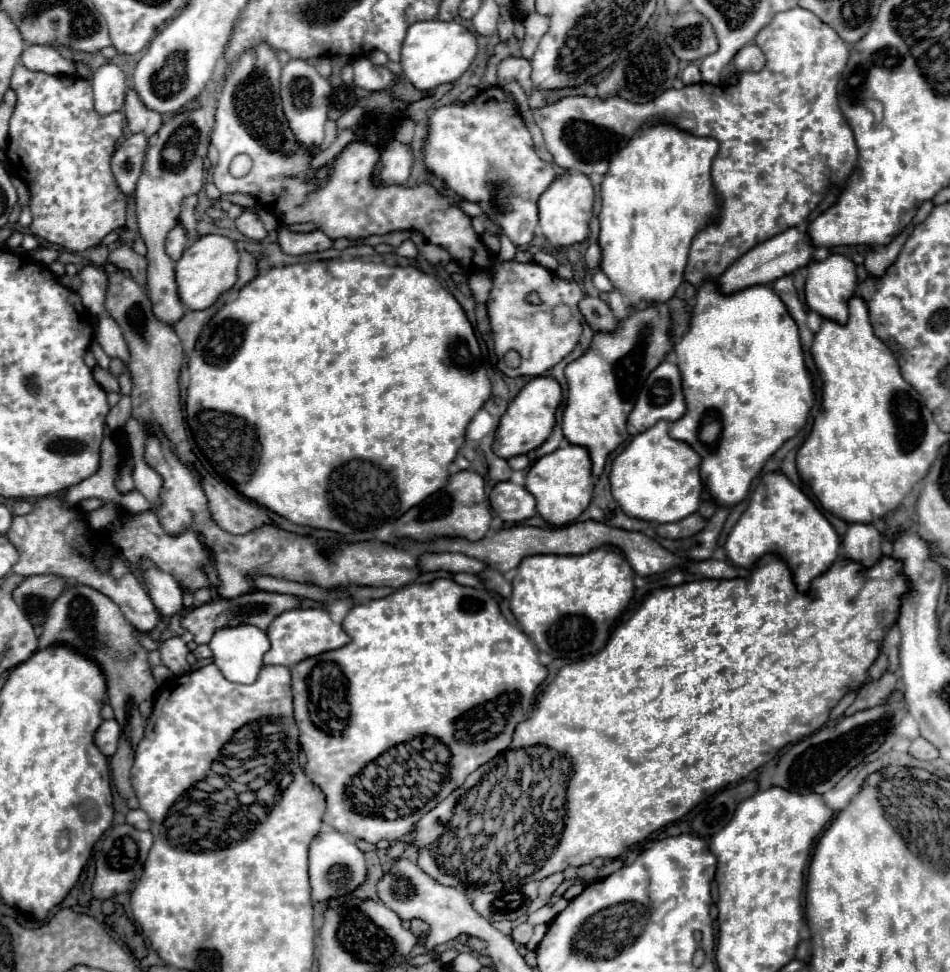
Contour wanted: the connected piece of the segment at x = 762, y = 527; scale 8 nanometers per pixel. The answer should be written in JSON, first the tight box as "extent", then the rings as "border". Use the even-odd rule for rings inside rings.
{"extent":[724,471,838,593],"border":[[[780,471],[766,473],[760,477],[756,489],[752,491],[750,503],[738,523],[732,527],[724,551],[726,557],[736,567],[752,567],[758,559],[772,553],[784,559],[788,569],[792,571],[794,585],[800,593],[810,589],[812,579],[826,573],[838,557],[838,535],[822,511],[796,487],[790,483],[786,475]]]}

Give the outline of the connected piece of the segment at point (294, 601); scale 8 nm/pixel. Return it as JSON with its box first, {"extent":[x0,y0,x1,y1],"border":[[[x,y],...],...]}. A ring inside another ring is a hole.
{"extent":[182,591,300,643],"border":[[[252,591],[234,599],[218,599],[218,601],[210,601],[210,603],[202,603],[190,611],[184,613],[182,617],[182,627],[186,631],[190,631],[194,635],[194,641],[200,643],[210,643],[212,635],[218,629],[224,627],[238,627],[238,625],[254,625],[262,631],[268,629],[268,625],[284,611],[288,609],[296,609],[300,605],[300,599],[296,595],[280,595],[280,593],[268,593],[268,591]]]}

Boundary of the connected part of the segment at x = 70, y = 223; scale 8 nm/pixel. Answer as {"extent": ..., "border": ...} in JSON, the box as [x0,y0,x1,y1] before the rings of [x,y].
{"extent":[6,65,126,251],"border":[[[16,65],[10,87],[18,101],[10,119],[6,153],[12,175],[22,179],[32,195],[30,231],[50,245],[60,245],[68,251],[84,251],[98,245],[104,235],[124,227],[126,195],[118,187],[110,169],[110,157],[118,139],[122,137],[124,115],[120,111],[98,115],[92,101],[90,79],[86,77],[74,79],[66,75],[48,75],[40,71],[28,71],[24,65]]]}

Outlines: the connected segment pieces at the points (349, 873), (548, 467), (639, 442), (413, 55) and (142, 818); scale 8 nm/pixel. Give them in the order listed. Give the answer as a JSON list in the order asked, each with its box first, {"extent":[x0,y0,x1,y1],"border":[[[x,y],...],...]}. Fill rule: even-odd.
[{"extent":[310,831,366,901],"border":[[[340,831],[320,833],[310,845],[310,885],[314,901],[328,901],[334,895],[352,893],[366,879],[364,853]]]},{"extent":[526,445,592,527],"border":[[[564,445],[550,455],[538,459],[526,473],[526,491],[536,499],[538,515],[556,527],[564,527],[574,523],[580,513],[588,507],[592,497],[592,483],[590,483],[590,457],[584,447],[578,445]]]},{"extent":[610,421,702,523],"border":[[[658,421],[644,433],[638,433],[628,447],[612,461],[610,491],[622,511],[630,517],[650,523],[674,523],[698,511],[702,499],[702,481],[698,475],[698,453],[686,443],[670,439],[666,421]]]},{"extent":[400,21,478,91],"border":[[[418,21],[408,27],[406,39],[402,43],[400,65],[404,77],[420,91],[436,89],[442,83],[456,81],[474,61],[478,51],[476,37],[456,21]]]},{"extent":[126,809,150,829],"border":[[[142,809],[128,811],[126,823],[130,823],[130,825],[136,827],[136,829],[150,829],[150,819],[148,819],[148,815],[146,815]]]}]

